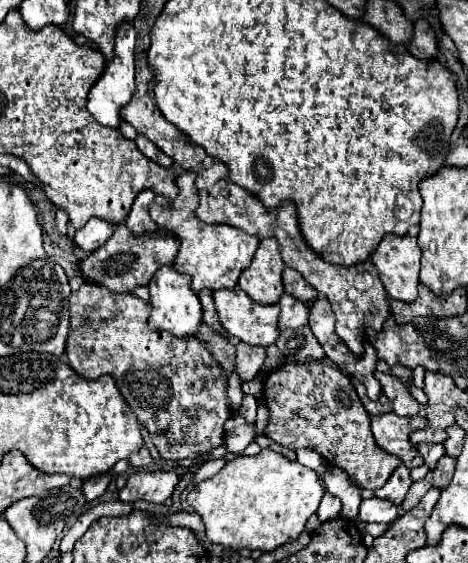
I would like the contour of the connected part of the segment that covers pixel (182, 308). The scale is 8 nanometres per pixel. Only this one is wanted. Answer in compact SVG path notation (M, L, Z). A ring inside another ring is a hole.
M171 265L161 267L151 283L147 285L151 293L151 317L149 325L153 329L171 331L177 337L189 337L197 333L197 327L201 323L201 303L197 299L197 293L191 289L191 277L179 275Z

